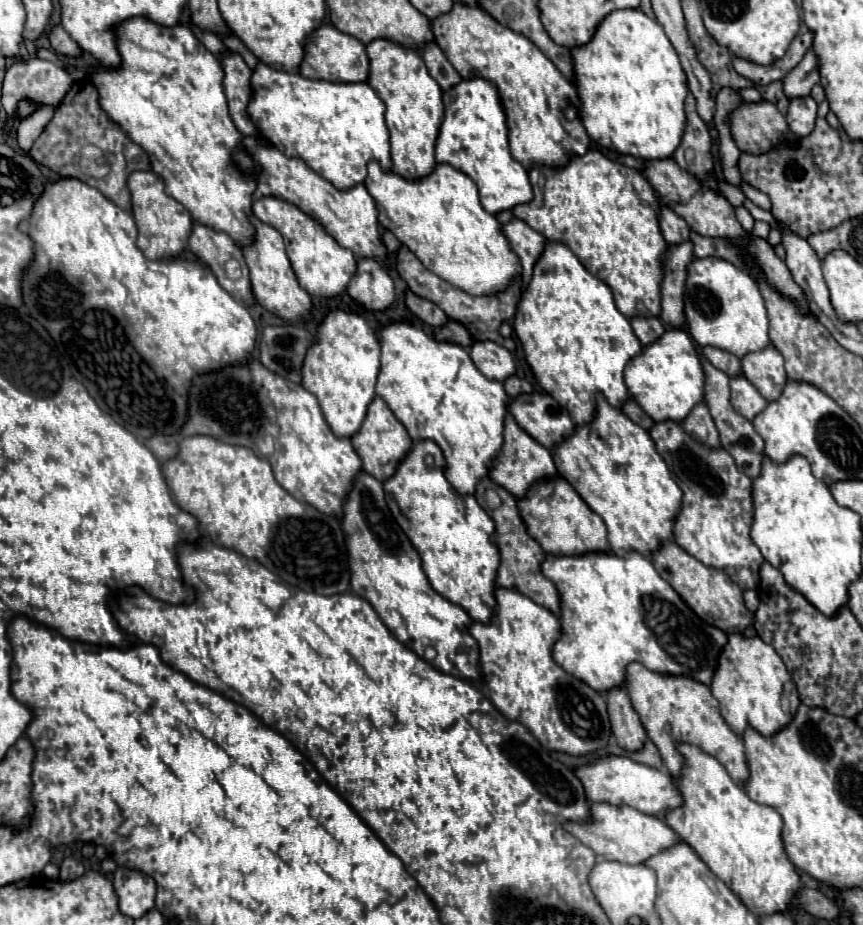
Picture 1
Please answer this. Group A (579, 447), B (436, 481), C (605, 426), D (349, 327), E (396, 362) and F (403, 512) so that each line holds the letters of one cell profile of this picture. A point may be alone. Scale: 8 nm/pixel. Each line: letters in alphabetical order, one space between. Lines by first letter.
A C
B F
D
E

